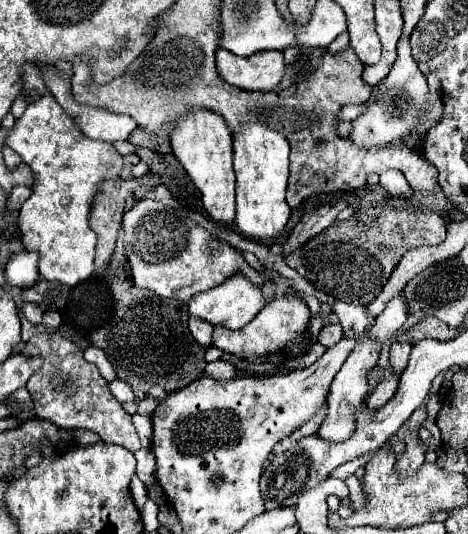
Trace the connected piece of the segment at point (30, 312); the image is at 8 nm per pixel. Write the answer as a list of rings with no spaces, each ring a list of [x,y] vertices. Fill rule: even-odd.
[[[24,303],[24,305],[22,305],[22,313],[24,313],[24,317],[26,317],[30,323],[34,323],[34,325],[42,323],[42,309],[40,309],[36,303]]]

